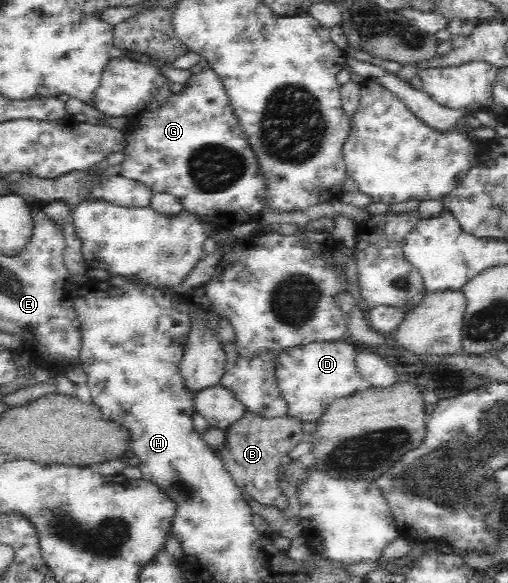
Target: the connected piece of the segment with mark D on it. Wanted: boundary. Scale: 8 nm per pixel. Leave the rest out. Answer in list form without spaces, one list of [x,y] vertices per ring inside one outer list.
[[[345,340],[319,343],[287,349],[276,356],[275,385],[287,405],[287,415],[301,422],[316,421],[326,408],[338,399],[347,399],[363,390],[363,379],[358,375],[356,352]]]

